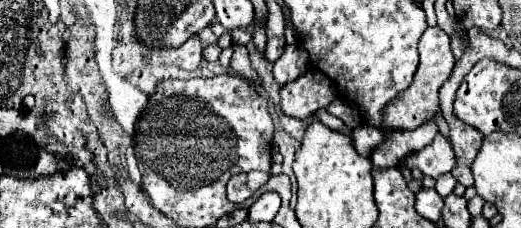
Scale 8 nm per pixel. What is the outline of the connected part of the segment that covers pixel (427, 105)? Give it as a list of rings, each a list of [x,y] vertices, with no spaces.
[[[428,27],[424,31],[424,35],[420,37],[418,51],[420,51],[420,65],[414,73],[412,85],[406,91],[402,91],[392,103],[388,103],[382,111],[382,123],[380,123],[382,133],[388,133],[390,129],[392,131],[394,129],[416,129],[440,107],[438,89],[448,79],[448,75],[452,73],[452,67],[454,67],[454,57],[450,51],[450,37],[440,27]]]

